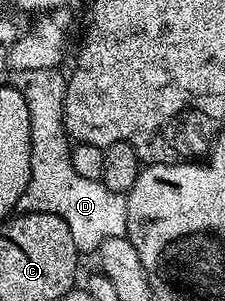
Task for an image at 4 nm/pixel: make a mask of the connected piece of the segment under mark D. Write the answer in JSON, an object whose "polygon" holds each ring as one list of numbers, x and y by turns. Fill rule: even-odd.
{"polygon":[[28,94,26,110,30,110,30,182,18,198,16,212,58,214,70,227,77,253,84,257,90,252,90,242,98,244,102,234,116,237,116,198,99,179,84,176,72,161,73,145,64,130,63,95]]}

